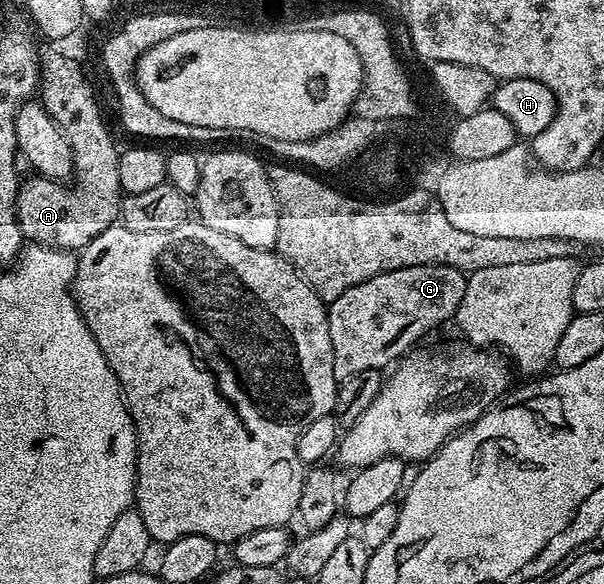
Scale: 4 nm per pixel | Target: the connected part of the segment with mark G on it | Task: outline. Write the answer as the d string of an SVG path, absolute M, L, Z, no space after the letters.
M432 264L391 270L387 273L387 278L368 280L348 288L342 296L332 301L329 312L333 365L338 381L359 374L363 370L381 370L384 369L384 364L392 365L398 359L397 351L401 351L401 354L408 353L420 336L427 335L432 328L439 327L444 320L452 321L459 310L459 302L463 302L466 279L466 273L458 268Z

